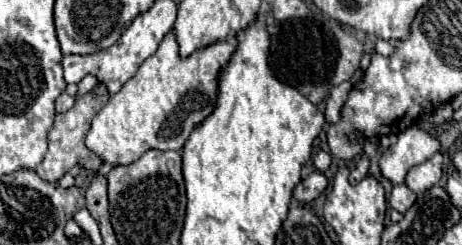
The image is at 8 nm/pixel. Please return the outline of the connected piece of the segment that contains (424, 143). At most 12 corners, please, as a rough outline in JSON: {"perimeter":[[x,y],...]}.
{"perimeter":[[411,126],[379,160],[381,176],[403,184],[407,170],[441,144]]}

